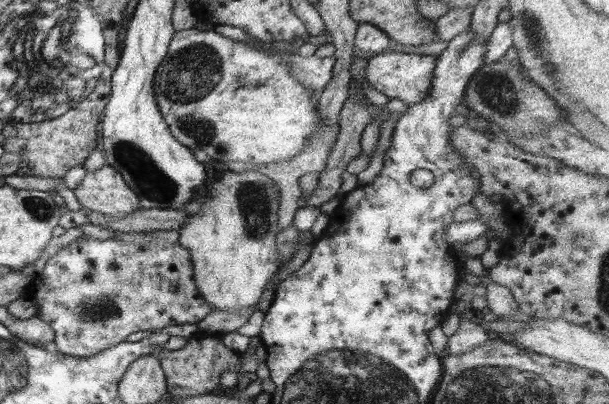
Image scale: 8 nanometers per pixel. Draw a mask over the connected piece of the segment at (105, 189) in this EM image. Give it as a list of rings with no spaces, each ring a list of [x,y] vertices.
[[[110,165],[88,172],[74,193],[85,210],[104,213],[110,217],[123,217],[141,209],[136,192]]]

